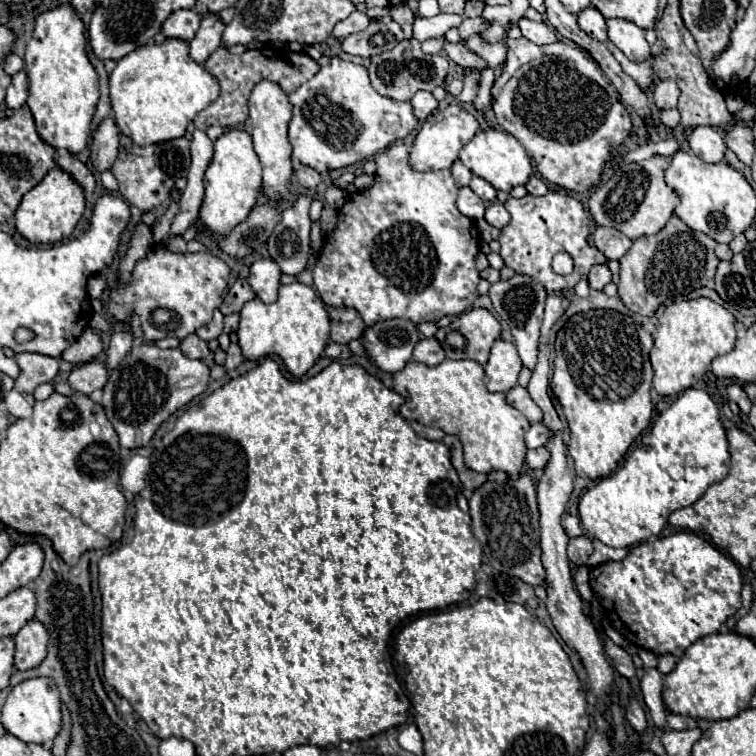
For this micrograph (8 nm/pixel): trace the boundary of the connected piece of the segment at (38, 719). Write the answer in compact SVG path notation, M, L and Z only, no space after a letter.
M37 676L19 682L7 696L3 712L1 712L1 722L5 730L23 742L33 742L33 744L45 744L53 740L59 730L61 730L61 696L59 688L53 688L53 680L47 676Z

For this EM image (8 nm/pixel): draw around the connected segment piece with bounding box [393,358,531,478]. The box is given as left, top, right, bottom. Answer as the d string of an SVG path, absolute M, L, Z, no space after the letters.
M443 360L429 368L409 362L403 372L395 372L393 390L405 398L401 414L425 426L441 428L461 440L465 450L465 466L475 472L505 472L511 478L521 476L525 464L525 428L529 420L507 404L505 394L491 394L483 382L485 370L475 360Z

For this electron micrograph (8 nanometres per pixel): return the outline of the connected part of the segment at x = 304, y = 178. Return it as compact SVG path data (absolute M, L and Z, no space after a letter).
M299 166L299 168L295 170L295 178L297 178L297 182L299 182L301 186L305 186L305 188L309 188L309 190L315 190L317 184L321 182L321 174L319 174L317 170L309 168L309 166Z

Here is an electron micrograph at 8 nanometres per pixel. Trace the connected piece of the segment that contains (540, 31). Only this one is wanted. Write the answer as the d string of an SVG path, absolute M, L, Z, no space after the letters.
M521 18L521 20L519 20L519 28L521 28L521 34L523 34L527 40L531 40L533 44L539 44L539 46L543 46L543 44L553 44L553 42L557 40L555 28L549 26L549 24L545 24L545 22L537 24L537 22L531 22L531 20L527 20L527 18Z

